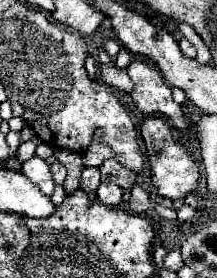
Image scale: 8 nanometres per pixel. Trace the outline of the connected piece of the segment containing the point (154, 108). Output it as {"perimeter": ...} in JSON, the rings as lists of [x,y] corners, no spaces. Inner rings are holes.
{"perimeter":[[[132,62],[128,66],[128,74],[134,82],[132,102],[138,110],[142,110],[144,114],[162,114],[182,136],[192,134],[182,108],[172,100],[172,88],[164,82],[160,72],[152,64]]]}

